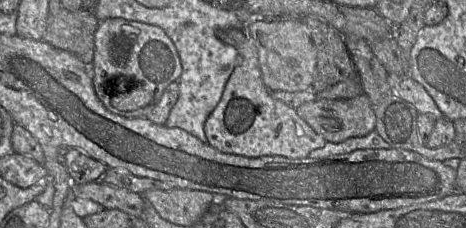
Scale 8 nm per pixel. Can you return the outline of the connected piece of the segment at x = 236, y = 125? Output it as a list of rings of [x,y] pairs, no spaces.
[[[247,25],[244,29],[245,39],[241,42],[230,40],[226,38],[225,33],[220,33],[220,38],[225,43],[236,48],[239,57],[238,65],[233,70],[225,85],[221,100],[205,121],[204,131],[207,137],[207,143],[220,152],[250,158],[272,155],[284,156],[291,159],[308,158],[311,151],[324,147],[327,141],[317,134],[297,114],[296,109],[272,96],[270,90],[262,80],[257,47],[247,32]]]

